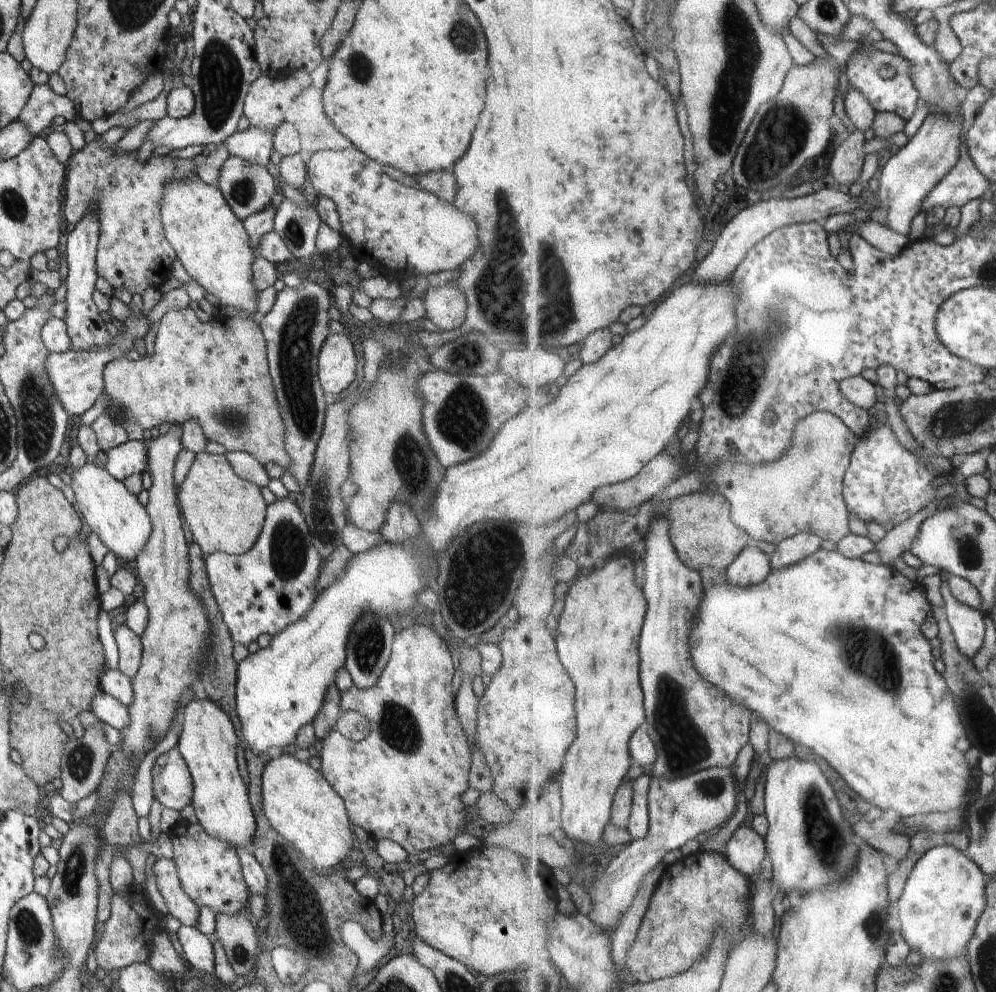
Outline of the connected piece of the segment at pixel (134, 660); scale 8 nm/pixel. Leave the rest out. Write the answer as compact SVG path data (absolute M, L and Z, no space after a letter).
M122 624L114 630L114 640L119 652L118 669L130 680L136 676L142 660L142 643L138 634Z

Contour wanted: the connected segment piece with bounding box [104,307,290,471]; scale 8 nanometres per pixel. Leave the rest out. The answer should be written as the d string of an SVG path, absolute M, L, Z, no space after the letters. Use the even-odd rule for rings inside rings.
M190 307L168 310L162 317L160 326L158 326L158 332L156 332L154 354L149 356L146 353L136 361L130 361L124 357L110 361L105 366L104 380L104 390L106 391L106 394L108 394L110 398L113 398L115 403L119 403L128 412L128 415L140 424L143 430L152 430L154 427L159 428L159 425L161 424L184 424L185 422L188 422L188 420L198 420L202 432L204 432L204 436L206 436L206 440L218 442L218 444L222 444L228 451L247 452L263 467L269 462L274 462L275 464L282 466L285 471L290 468L290 456L288 456L288 452L286 452L284 446L284 422L282 416L280 416L278 400L274 392L274 385L267 361L266 340L264 340L264 335L262 334L262 330L260 330L260 325L257 320L234 317L226 318L224 322L212 319L207 322L202 322Z

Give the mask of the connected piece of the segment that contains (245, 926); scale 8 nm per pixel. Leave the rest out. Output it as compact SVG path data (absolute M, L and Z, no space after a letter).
M217 914L212 935L224 948L227 961L238 976L246 976L258 962L258 938L256 929L243 914L228 916Z

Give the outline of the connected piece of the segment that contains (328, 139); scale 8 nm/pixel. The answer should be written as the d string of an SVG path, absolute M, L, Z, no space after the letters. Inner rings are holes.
M322 80L304 90L288 108L286 121L294 124L306 157L321 150L342 151L353 147L352 142L334 128L324 112Z

